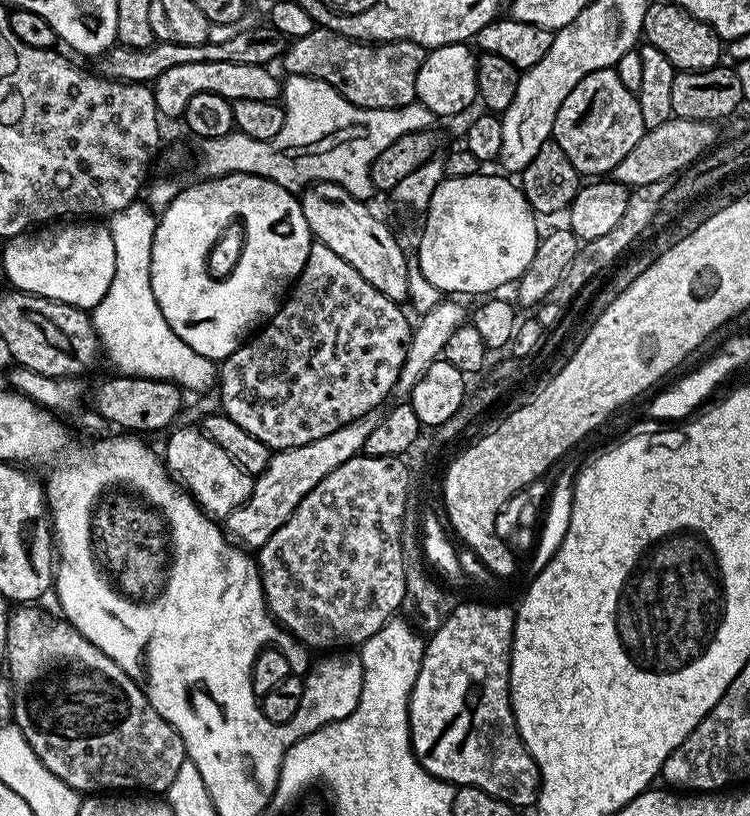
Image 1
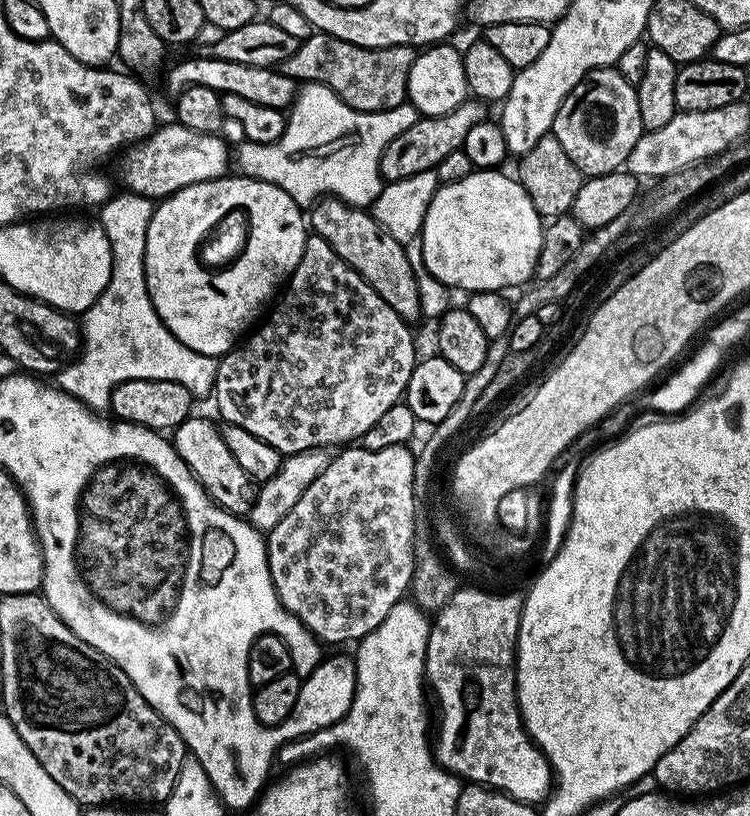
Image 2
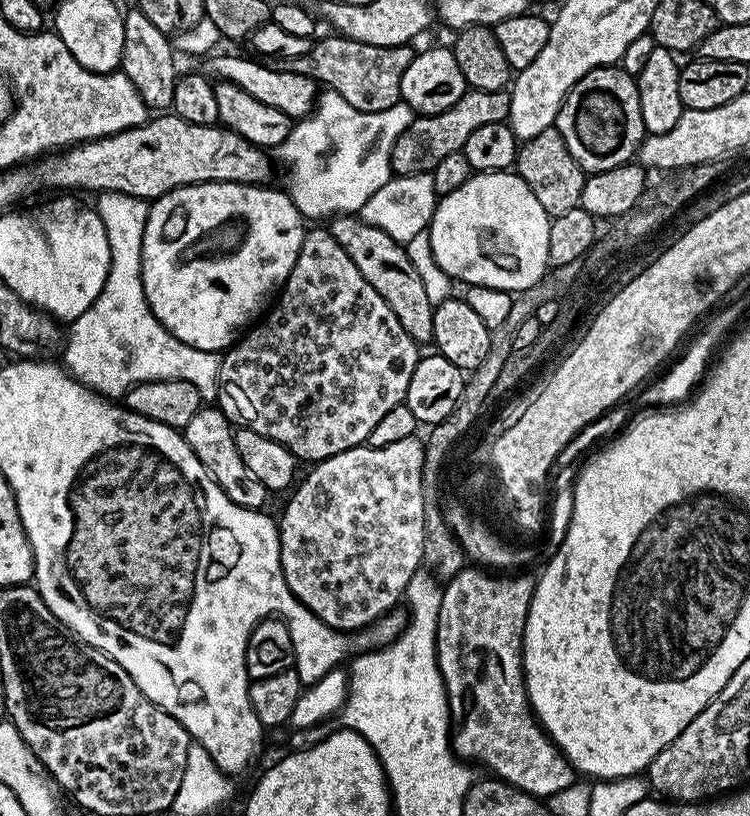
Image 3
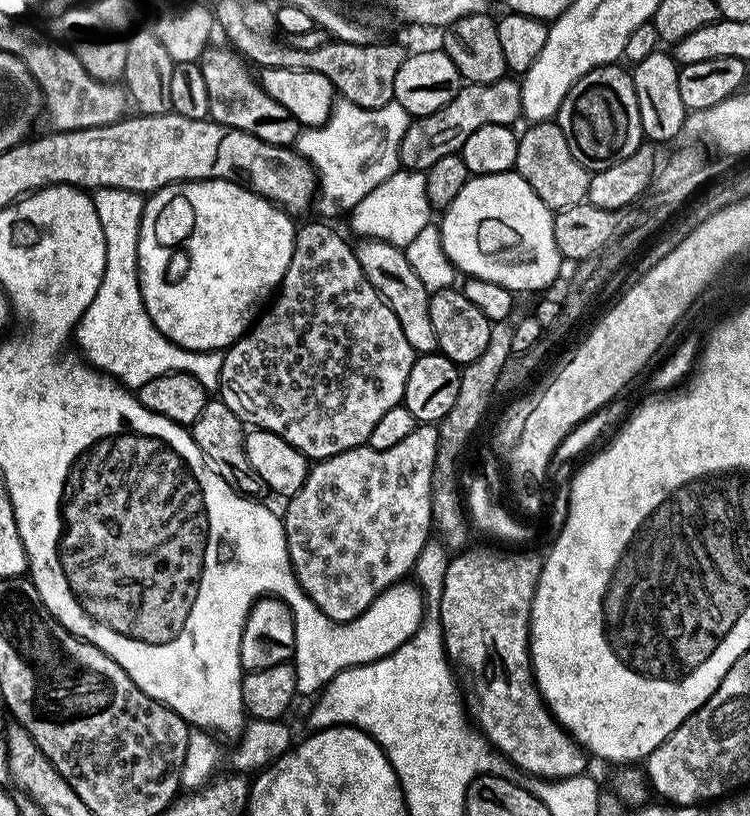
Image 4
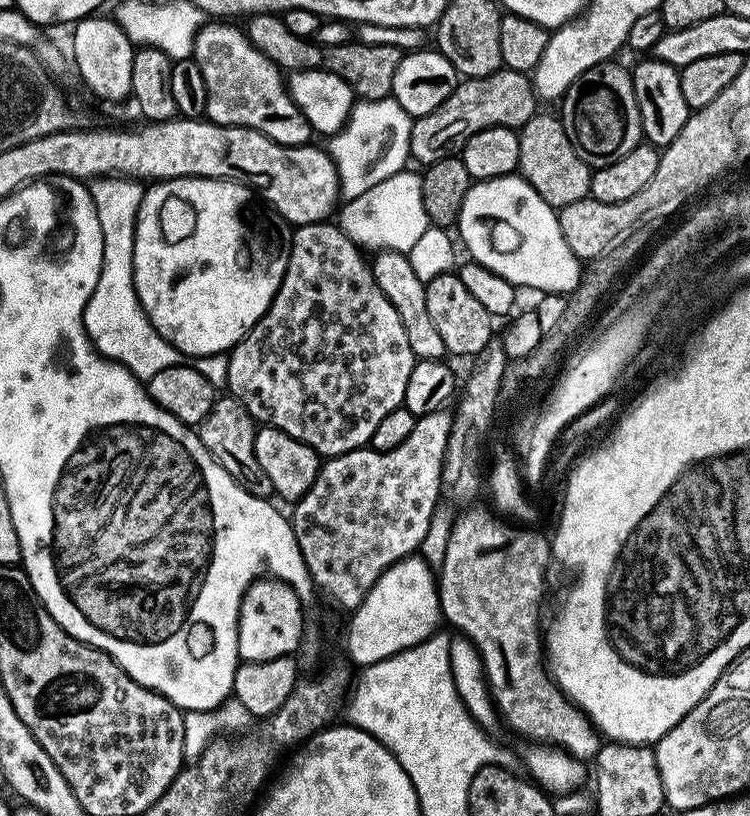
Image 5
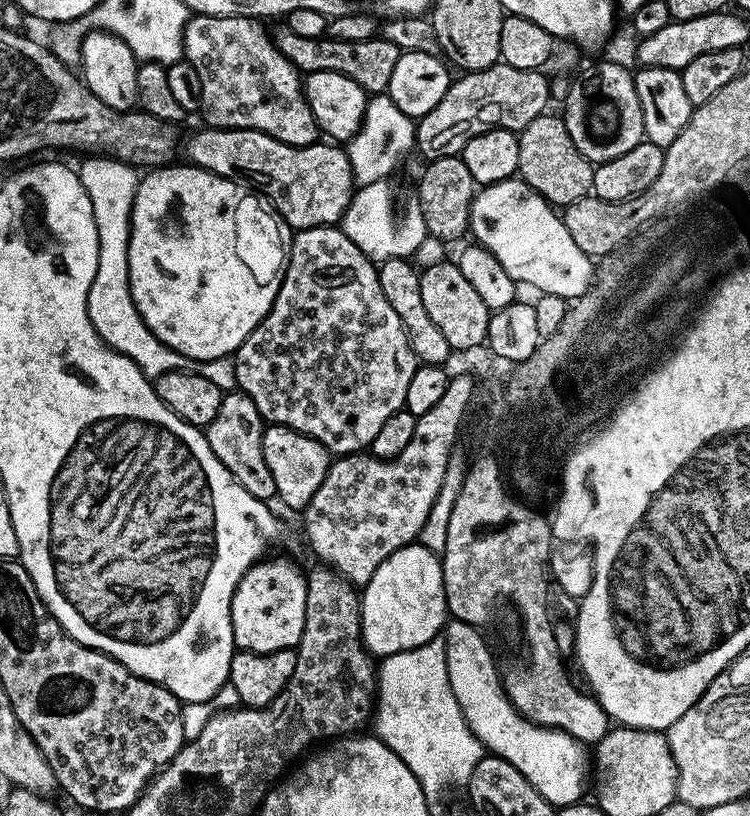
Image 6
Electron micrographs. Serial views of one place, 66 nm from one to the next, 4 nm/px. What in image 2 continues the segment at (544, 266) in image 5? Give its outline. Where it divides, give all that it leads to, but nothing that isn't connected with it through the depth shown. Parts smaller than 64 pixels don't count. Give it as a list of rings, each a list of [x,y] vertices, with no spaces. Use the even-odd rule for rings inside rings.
[[[477,169],[473,170],[466,178],[459,182],[439,185],[438,189],[431,193],[430,206],[424,215],[423,226],[421,228],[421,238],[423,240],[423,258],[425,268],[437,281],[449,288],[460,288],[465,292],[497,292],[508,290],[512,286],[521,287],[529,283],[536,271],[538,254],[541,253],[542,238],[544,237],[544,220],[540,212],[530,201],[530,196],[526,194],[525,188],[520,184],[519,179],[510,178],[503,171],[495,169]]]

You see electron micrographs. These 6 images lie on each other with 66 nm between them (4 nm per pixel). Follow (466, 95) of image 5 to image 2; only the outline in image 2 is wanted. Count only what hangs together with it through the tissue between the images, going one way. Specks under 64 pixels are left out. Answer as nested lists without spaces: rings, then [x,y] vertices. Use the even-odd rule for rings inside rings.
[[[469,98],[459,104],[450,114],[441,116],[420,116],[386,150],[382,150],[380,159],[380,179],[389,182],[398,179],[410,178],[414,174],[431,172],[436,169],[438,162],[446,158],[446,154],[454,154],[454,150],[464,147],[466,134],[470,134],[473,126],[486,119],[485,105],[475,98]]]

